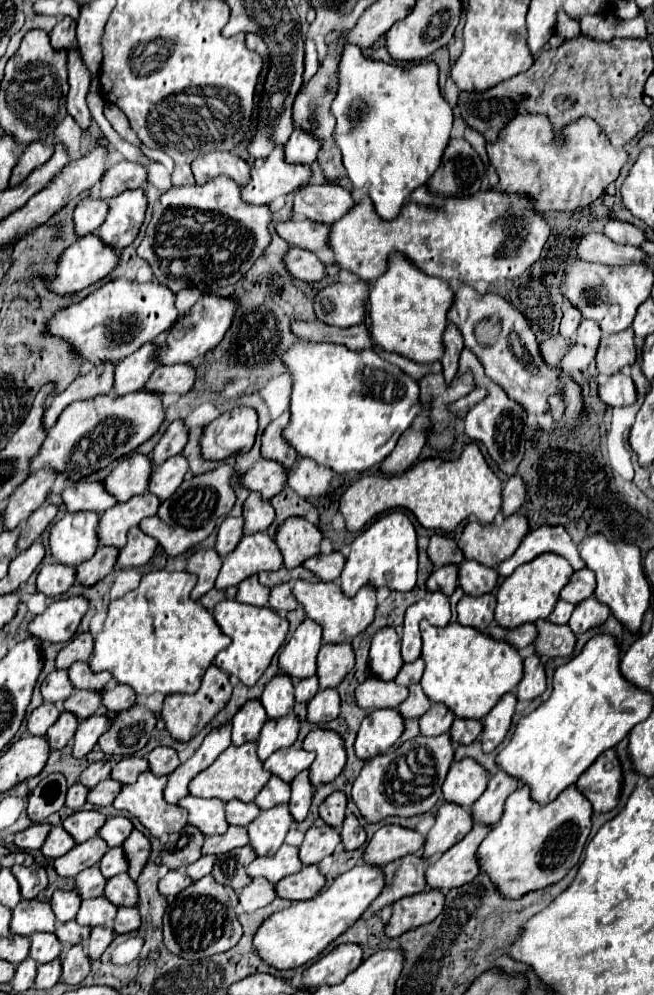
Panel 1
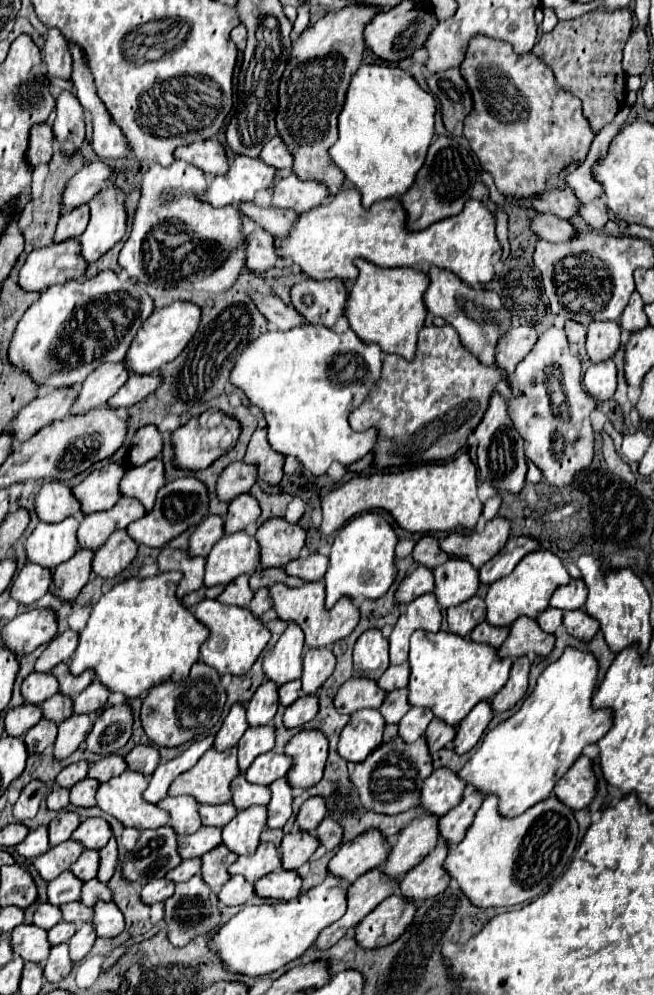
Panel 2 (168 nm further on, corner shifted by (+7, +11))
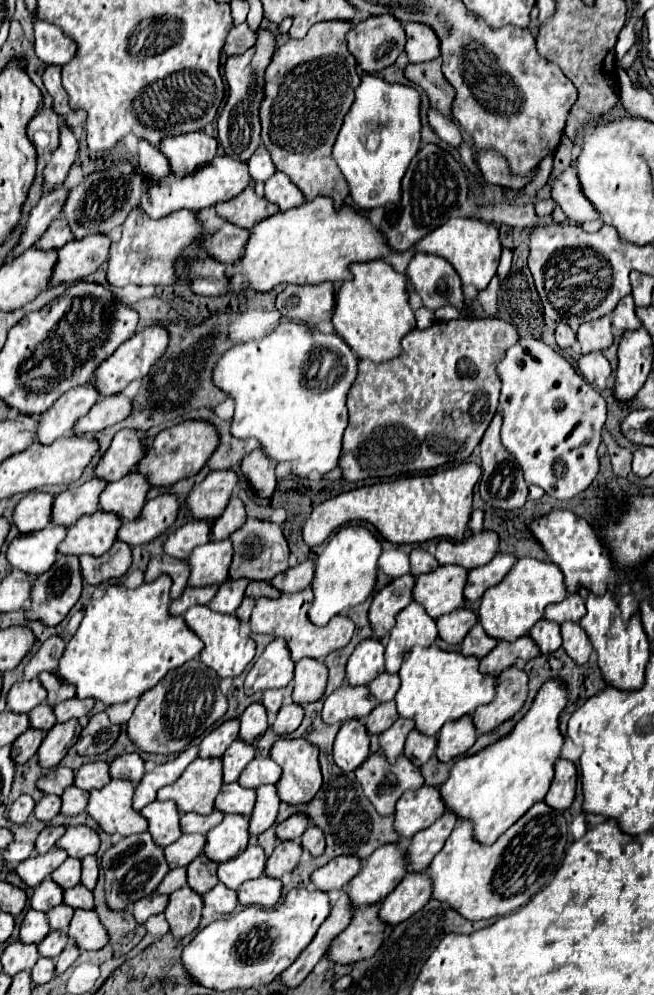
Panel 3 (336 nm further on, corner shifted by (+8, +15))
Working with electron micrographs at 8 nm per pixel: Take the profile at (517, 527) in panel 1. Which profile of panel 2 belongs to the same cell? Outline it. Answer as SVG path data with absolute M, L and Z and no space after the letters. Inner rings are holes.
M494 518L482 532L474 530L470 534L450 534L440 542L440 548L452 558L468 560L478 570L502 550L508 534L510 522L506 518Z

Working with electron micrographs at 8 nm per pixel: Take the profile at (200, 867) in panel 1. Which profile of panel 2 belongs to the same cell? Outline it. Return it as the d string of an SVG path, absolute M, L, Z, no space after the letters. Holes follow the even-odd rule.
M200 858L184 860L178 868L170 870L170 872L166 874L166 878L168 878L168 880L172 880L174 884L178 884L178 882L186 882L186 880L190 880L192 876L196 876L196 874L198 874L198 868L200 868Z

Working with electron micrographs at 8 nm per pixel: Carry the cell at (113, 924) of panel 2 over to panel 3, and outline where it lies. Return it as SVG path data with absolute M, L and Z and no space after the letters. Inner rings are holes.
M75 910L69 924L69 936L81 950L99 950L109 942L109 932L101 928L97 910Z

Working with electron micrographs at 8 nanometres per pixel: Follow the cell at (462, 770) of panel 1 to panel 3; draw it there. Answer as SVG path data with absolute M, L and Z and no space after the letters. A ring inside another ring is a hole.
M425 784L401 796L395 812L395 828L403 838L413 838L419 830L431 826L443 812L445 804L441 804L439 788Z

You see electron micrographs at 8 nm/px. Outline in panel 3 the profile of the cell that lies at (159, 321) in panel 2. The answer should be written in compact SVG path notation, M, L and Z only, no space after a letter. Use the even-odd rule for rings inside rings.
M153 324L153 326L147 326L141 332L135 332L129 340L125 340L125 344L121 344L121 348L117 348L95 370L95 380L97 380L97 388L99 388L101 396L109 396L109 394L123 392L129 382L145 378L149 374L151 366L165 354L165 348L167 346L169 346L169 332L161 324Z

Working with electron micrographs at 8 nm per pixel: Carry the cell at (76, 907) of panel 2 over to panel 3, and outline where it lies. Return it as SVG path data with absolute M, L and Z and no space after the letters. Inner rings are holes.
M59 904L57 908L51 908L47 912L47 918L49 918L49 926L53 930L67 930L69 928L69 920L73 918L73 908L69 908L67 904Z

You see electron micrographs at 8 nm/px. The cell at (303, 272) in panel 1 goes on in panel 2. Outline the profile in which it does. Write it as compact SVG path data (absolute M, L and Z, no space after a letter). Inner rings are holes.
M258 226L254 228L252 234L246 236L244 252L246 252L246 268L254 272L266 272L278 260L274 256L274 238Z

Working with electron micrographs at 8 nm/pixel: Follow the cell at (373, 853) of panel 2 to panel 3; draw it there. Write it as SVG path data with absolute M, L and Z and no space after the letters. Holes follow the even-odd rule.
M335 856L329 860L329 864L311 874L311 882L323 892L341 890L345 884L349 884L349 880L353 880L353 876L357 876L361 864L363 862L357 860L357 856Z

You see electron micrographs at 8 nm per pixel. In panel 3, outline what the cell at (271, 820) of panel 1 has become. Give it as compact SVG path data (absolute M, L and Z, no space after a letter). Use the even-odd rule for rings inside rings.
M229 814L219 826L207 832L205 856L215 862L225 862L241 854L249 844L249 816Z

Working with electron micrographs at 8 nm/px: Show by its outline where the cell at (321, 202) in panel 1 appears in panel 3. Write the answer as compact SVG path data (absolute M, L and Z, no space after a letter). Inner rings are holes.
M275 172L265 182L265 198L269 202L277 204L281 210L289 210L289 208L301 206L305 202L303 192L299 192L299 188L283 172Z

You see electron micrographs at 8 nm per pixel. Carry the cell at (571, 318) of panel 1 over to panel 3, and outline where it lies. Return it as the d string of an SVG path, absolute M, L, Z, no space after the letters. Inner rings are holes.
M532 337L511 346L497 372L503 382L499 398L503 412L501 442L517 458L525 482L541 486L559 500L583 492L599 470L597 446L605 422L601 394L575 372L561 352Z

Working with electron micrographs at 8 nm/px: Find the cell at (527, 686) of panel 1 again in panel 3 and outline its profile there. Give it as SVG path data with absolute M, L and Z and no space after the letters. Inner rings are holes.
M511 666L497 678L497 696L493 702L473 712L473 724L479 732L497 728L503 720L517 714L527 698L527 676L525 670Z

